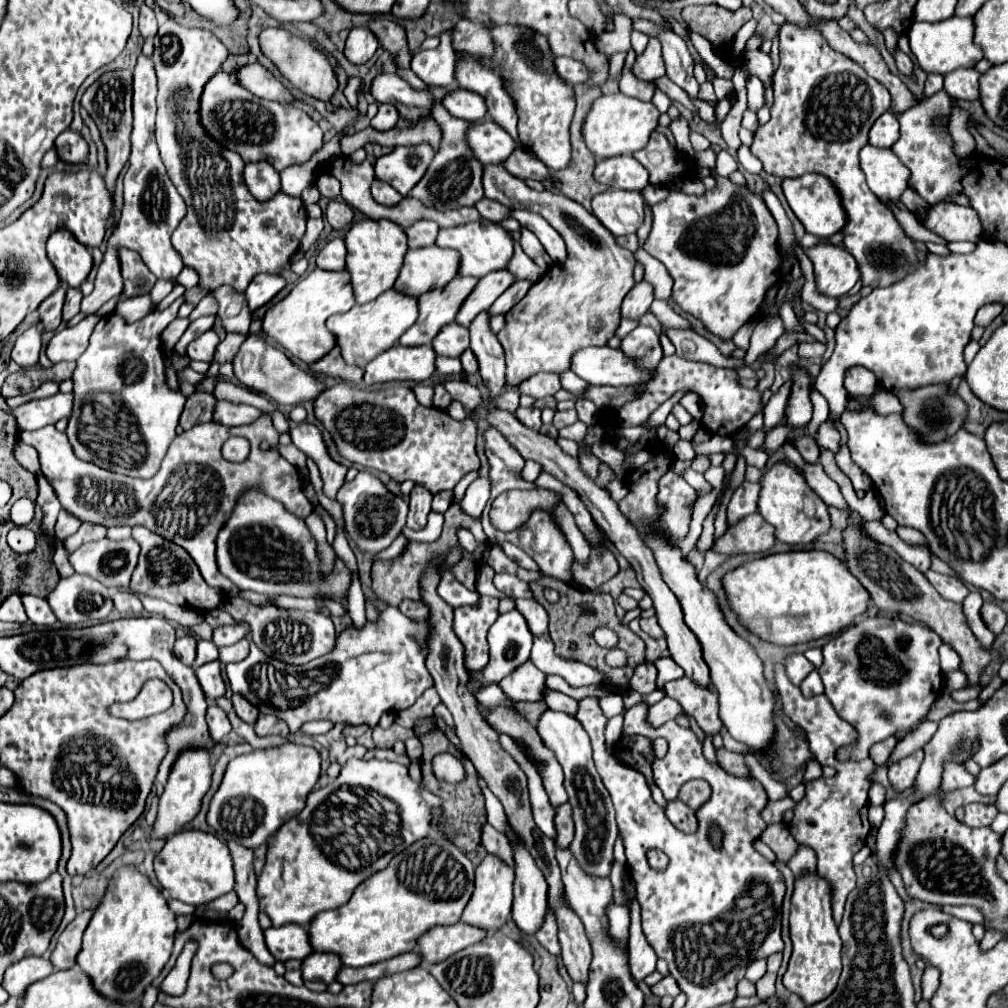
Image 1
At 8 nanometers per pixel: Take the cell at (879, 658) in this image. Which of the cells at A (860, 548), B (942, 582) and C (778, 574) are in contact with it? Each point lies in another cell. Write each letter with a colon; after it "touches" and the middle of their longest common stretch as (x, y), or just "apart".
A: touches (933, 631)
B: apart
C: touches (849, 625)

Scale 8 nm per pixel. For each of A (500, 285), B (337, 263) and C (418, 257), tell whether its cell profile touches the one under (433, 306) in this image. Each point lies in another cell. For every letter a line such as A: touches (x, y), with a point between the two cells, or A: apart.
A: touches (465, 299)
B: apart
C: touches (439, 287)

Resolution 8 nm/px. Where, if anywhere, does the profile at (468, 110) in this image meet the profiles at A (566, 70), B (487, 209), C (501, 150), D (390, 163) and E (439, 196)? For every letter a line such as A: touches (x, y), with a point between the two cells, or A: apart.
A: apart
B: apart
C: touches (479, 120)
D: apart
E: touches (453, 115)

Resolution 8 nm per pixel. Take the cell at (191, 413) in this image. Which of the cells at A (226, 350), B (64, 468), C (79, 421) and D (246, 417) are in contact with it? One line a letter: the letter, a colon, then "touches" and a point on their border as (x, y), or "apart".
A: apart
B: touches (198, 424)
C: touches (181, 411)
D: touches (214, 409)

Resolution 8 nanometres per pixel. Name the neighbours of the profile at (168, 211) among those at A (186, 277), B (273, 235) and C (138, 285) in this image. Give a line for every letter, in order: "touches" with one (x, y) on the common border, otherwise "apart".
A: touches (178, 274)
B: touches (165, 167)
C: touches (141, 260)

